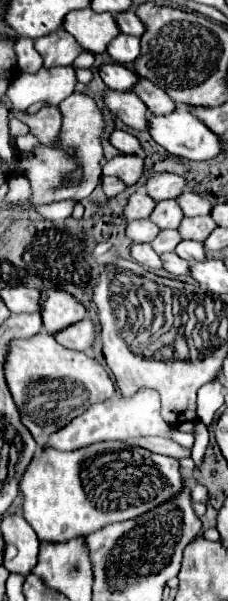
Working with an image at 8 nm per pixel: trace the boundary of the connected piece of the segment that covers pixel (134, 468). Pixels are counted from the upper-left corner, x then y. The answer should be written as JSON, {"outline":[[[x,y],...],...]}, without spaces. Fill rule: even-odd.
{"outline":[[[103,441],[75,449],[71,453],[43,447],[31,465],[27,465],[23,479],[19,481],[19,491],[23,495],[23,517],[35,529],[41,541],[67,541],[79,535],[89,535],[109,523],[127,521],[143,515],[145,511],[169,501],[181,489],[179,461],[173,457],[163,457],[151,453],[139,445],[129,445],[125,441]]]}

